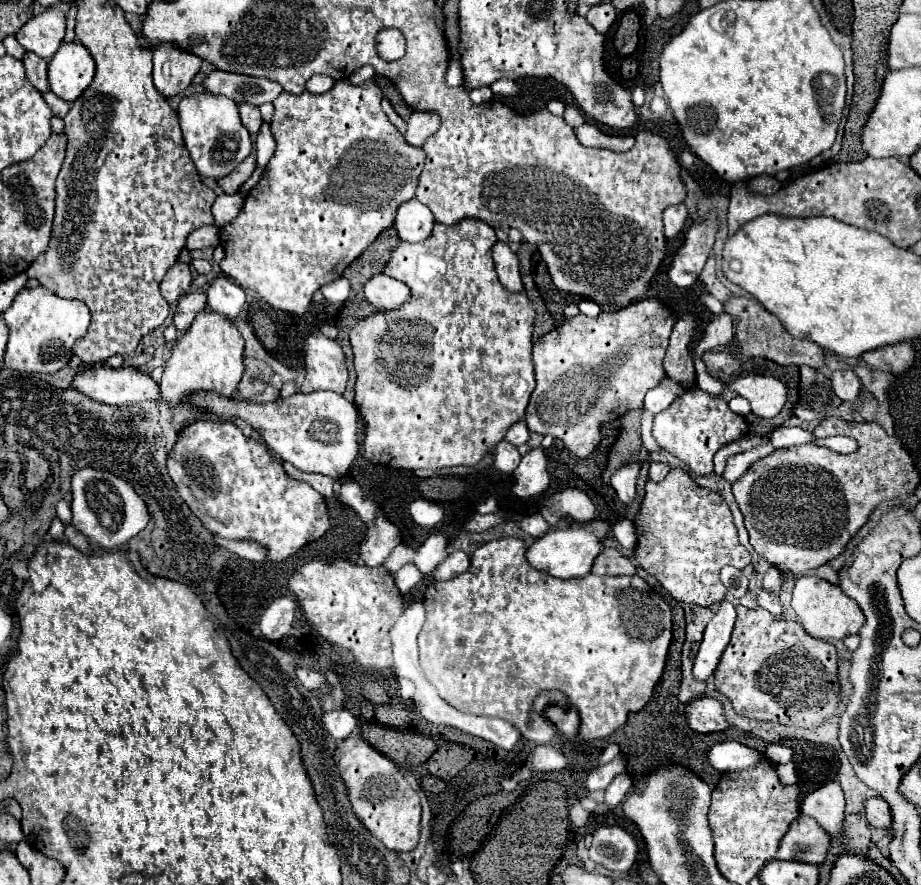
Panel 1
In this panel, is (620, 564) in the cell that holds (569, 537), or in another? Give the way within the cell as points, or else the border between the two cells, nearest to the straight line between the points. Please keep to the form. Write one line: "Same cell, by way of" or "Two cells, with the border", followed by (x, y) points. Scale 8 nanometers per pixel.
Two cells, with the border (591, 573), (593, 561), (596, 559), (596, 556), (600, 554), (601, 549), (604, 549), (605, 547)

